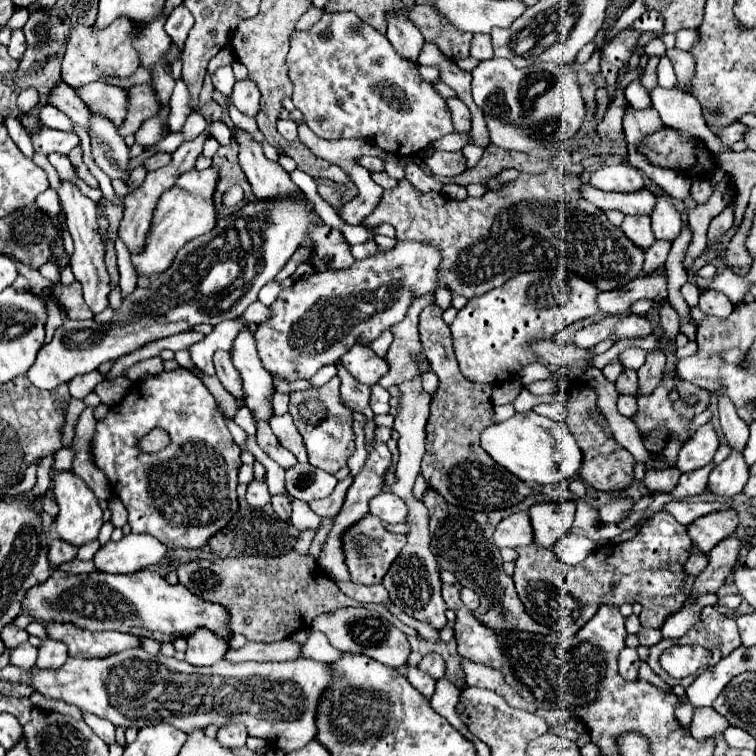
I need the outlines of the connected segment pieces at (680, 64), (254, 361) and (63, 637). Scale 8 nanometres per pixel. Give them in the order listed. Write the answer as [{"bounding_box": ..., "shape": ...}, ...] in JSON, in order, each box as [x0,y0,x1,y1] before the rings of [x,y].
[{"bounding_box":[666,49,694,93],"shape":[[[668,49],[666,55],[674,65],[674,71],[676,71],[676,77],[680,83],[678,89],[682,89],[684,93],[690,93],[688,83],[694,79],[694,57],[692,57],[692,53],[680,51],[680,49]]]},{"bounding_box":[230,327,276,423],"shape":[[[250,327],[240,329],[240,333],[232,343],[230,357],[236,371],[242,377],[244,401],[246,401],[246,407],[252,411],[254,421],[270,423],[270,419],[274,417],[272,395],[276,389],[272,383],[272,375],[262,367],[258,349],[256,349],[256,339]]]},{"bounding_box":[46,623,140,657],"shape":[[[72,623],[46,625],[48,637],[68,645],[70,657],[110,657],[120,651],[140,649],[140,637],[120,631],[84,631]]]}]

